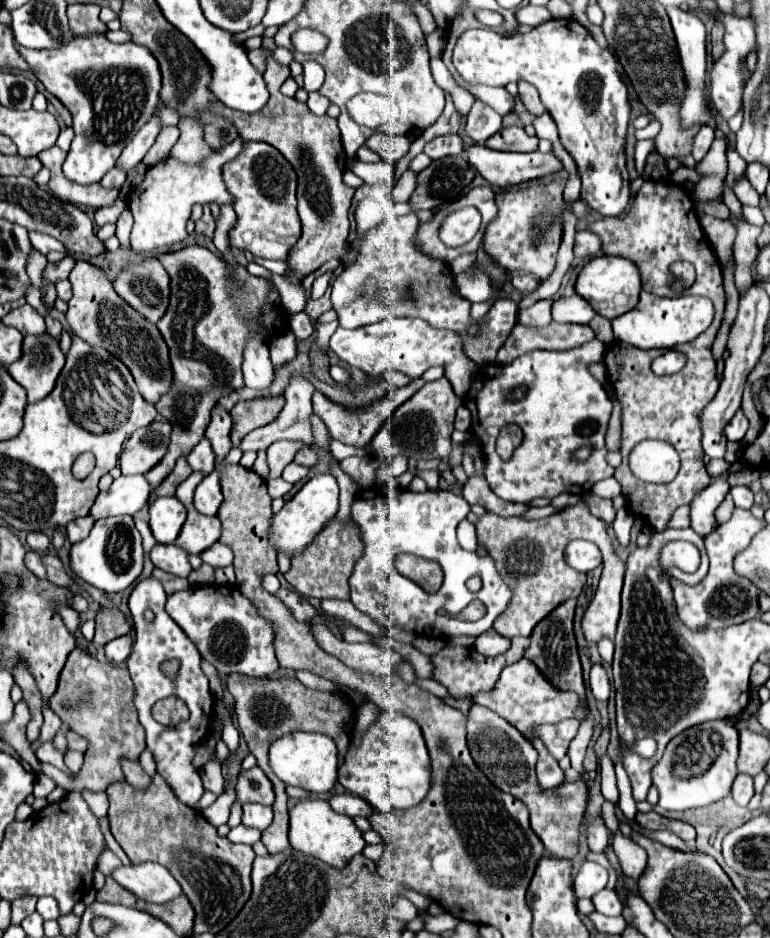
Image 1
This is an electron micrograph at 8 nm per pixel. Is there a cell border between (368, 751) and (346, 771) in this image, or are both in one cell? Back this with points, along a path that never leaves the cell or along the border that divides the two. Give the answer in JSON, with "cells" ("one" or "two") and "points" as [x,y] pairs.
{"cells":"one","points":[[356,759]]}

